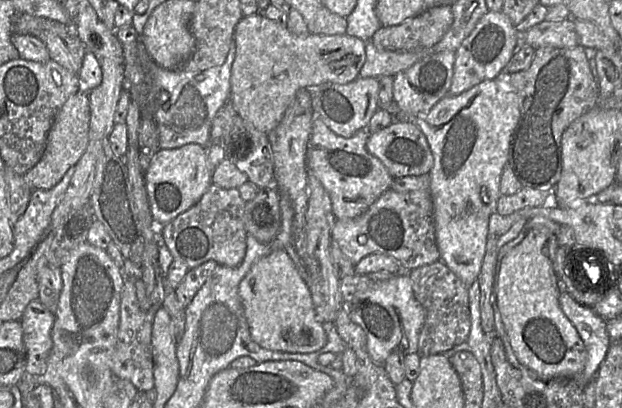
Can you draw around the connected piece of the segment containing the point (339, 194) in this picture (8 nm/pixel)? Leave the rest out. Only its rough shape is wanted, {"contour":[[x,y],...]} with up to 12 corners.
{"contour":[[313,119],[307,165],[336,219],[361,215],[394,177],[361,129]]}

